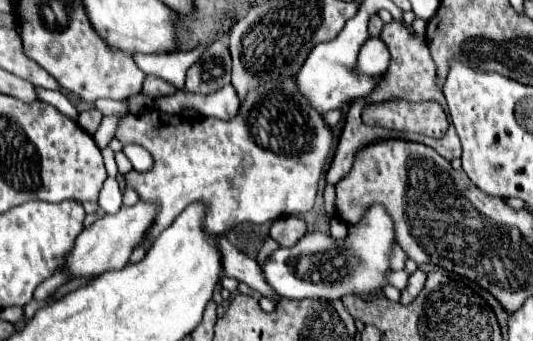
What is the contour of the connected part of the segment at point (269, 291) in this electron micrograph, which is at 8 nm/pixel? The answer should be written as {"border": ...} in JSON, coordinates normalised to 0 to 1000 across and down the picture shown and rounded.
{"border":[[[407,698],[407,721],[418,745],[418,804],[422,809],[437,809],[448,827],[460,827],[463,839],[471,839],[475,850],[482,850],[490,868],[497,868],[505,880],[516,880],[516,886],[527,880],[527,868],[501,833],[493,792],[478,762],[452,745],[422,698]]]}

